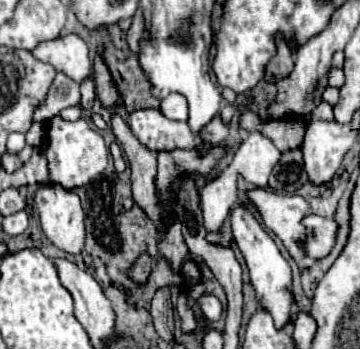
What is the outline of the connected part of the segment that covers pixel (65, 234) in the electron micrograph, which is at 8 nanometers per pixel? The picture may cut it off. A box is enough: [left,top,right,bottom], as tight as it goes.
[35,180,86,254]

